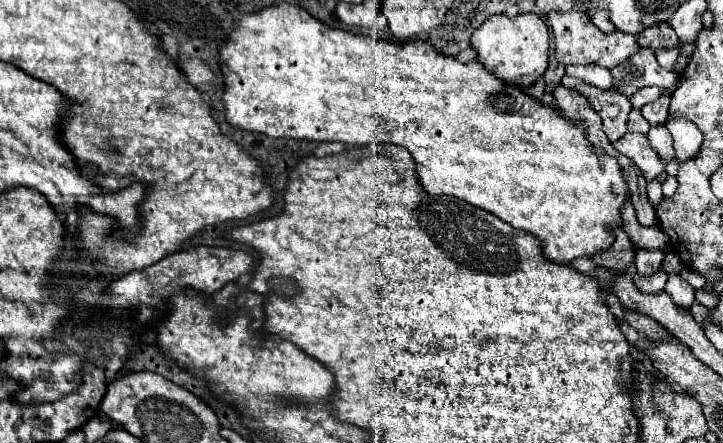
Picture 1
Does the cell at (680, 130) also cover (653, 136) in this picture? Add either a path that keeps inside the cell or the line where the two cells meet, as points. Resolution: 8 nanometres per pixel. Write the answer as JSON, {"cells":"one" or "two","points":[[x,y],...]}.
{"cells":"two","points":[[665,124],[666,128],[668,128],[674,140],[673,147],[675,150],[675,157]]}

